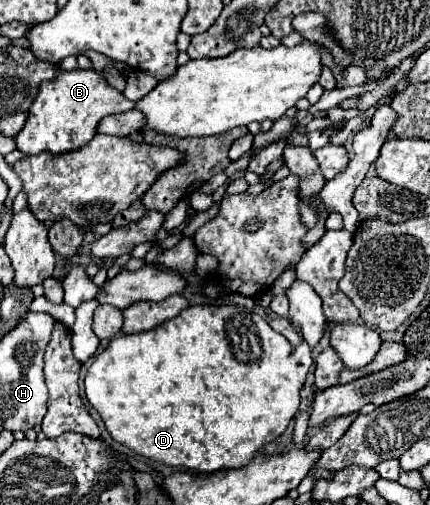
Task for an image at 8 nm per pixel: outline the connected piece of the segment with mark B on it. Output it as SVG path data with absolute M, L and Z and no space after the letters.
M58 67L58 77L54 77L54 81L42 81L42 87L38 87L38 95L30 105L26 125L16 135L16 145L26 155L40 155L42 151L74 151L84 147L96 135L96 125L102 117L130 109L134 109L134 101L126 99L124 93L110 87L98 71L64 71Z

